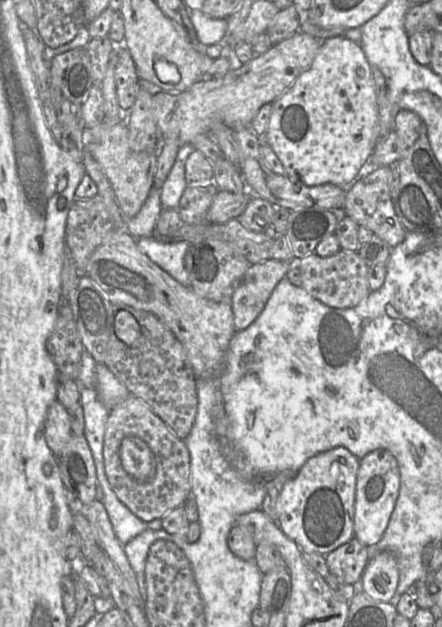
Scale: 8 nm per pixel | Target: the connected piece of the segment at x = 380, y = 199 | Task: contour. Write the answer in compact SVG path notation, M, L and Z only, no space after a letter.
M388 166L366 167L366 174L350 187L345 188L347 192L343 211L359 226L371 230L393 249L405 240L407 231L395 213L390 195L390 176L391 169Z

